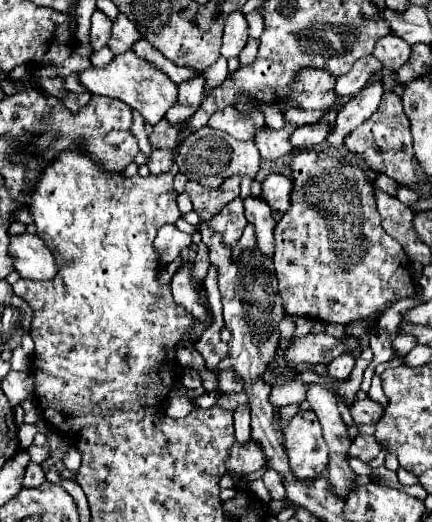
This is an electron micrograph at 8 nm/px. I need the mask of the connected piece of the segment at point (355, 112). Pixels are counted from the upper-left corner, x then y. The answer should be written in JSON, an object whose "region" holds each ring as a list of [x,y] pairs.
{"region":[[[371,82],[369,86],[365,86],[357,96],[353,96],[349,102],[343,104],[343,110],[337,114],[337,126],[331,130],[331,134],[327,136],[327,144],[331,148],[339,148],[343,146],[343,138],[357,128],[359,124],[363,124],[379,106],[381,96],[383,96],[383,82]]]}

